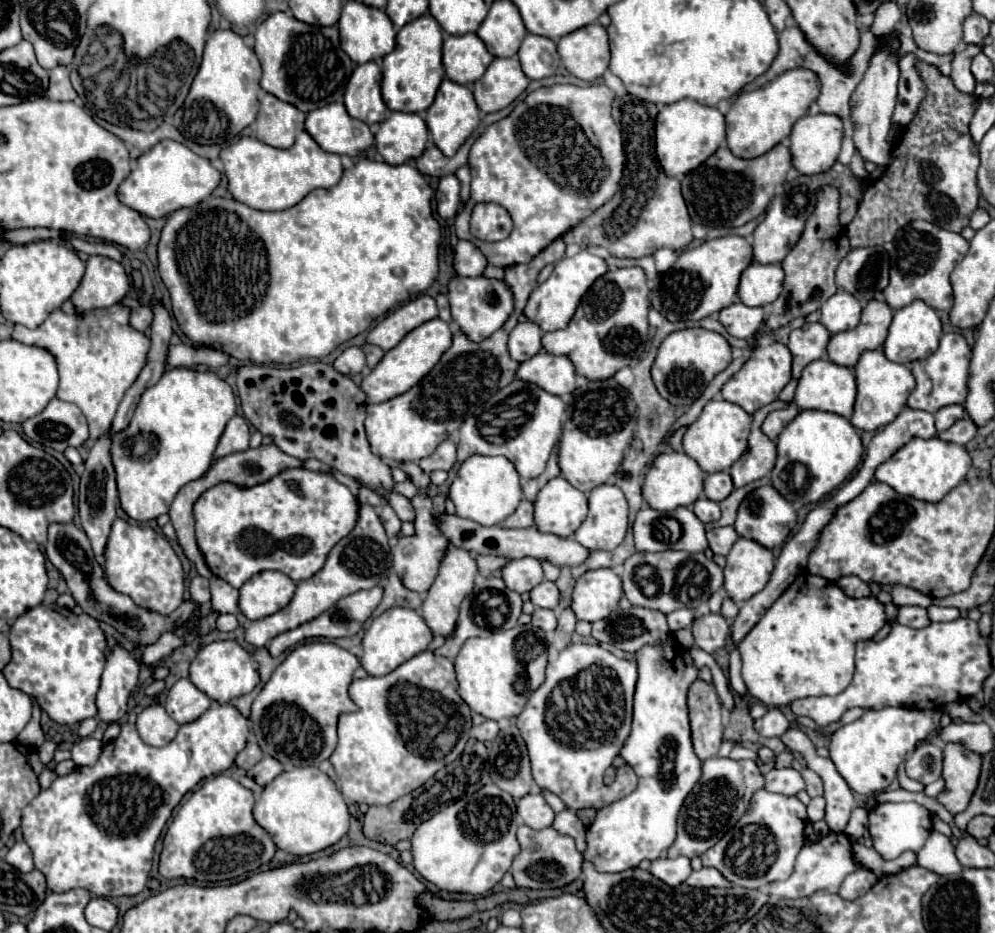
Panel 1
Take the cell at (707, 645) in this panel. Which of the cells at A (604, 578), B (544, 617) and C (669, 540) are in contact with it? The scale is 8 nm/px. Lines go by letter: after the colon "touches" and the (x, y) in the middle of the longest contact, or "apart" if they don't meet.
A: apart
B: apart
C: apart

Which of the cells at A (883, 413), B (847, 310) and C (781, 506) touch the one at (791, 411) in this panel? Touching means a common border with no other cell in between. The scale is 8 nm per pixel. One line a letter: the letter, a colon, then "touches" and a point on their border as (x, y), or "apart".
A: apart
B: apart
C: apart

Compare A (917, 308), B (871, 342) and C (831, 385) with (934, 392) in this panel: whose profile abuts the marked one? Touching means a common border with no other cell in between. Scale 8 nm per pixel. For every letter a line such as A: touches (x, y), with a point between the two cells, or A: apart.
A: touches (929, 354)
B: apart
C: apart

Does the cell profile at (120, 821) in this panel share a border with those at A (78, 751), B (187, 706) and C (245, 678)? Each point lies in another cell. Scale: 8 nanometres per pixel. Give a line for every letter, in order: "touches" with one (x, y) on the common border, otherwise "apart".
A: touches (94, 763)
B: touches (198, 717)
C: touches (223, 702)

